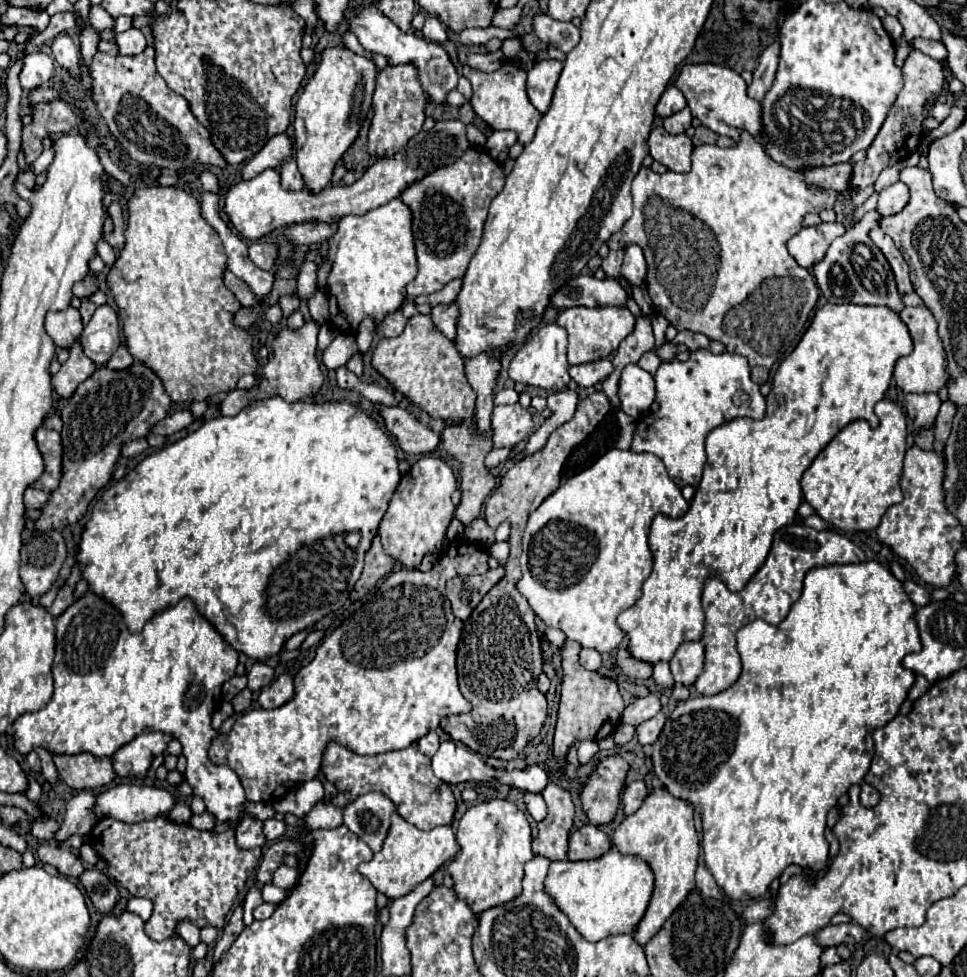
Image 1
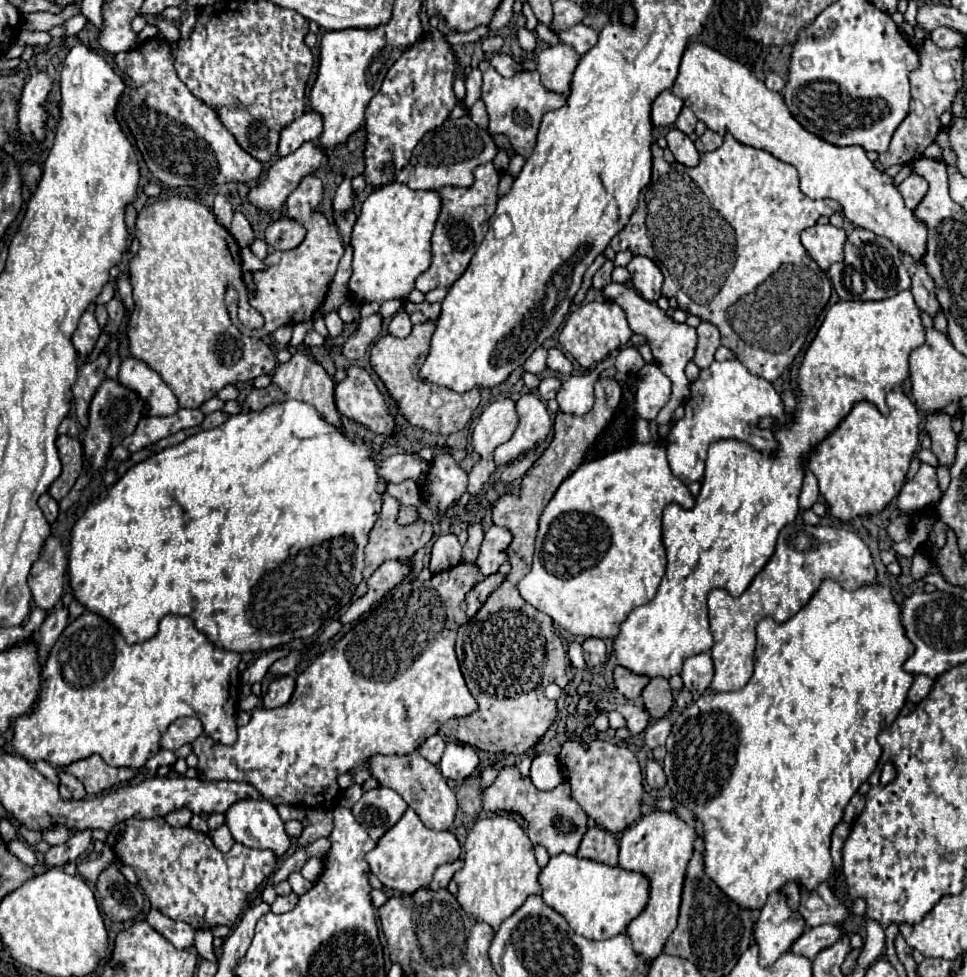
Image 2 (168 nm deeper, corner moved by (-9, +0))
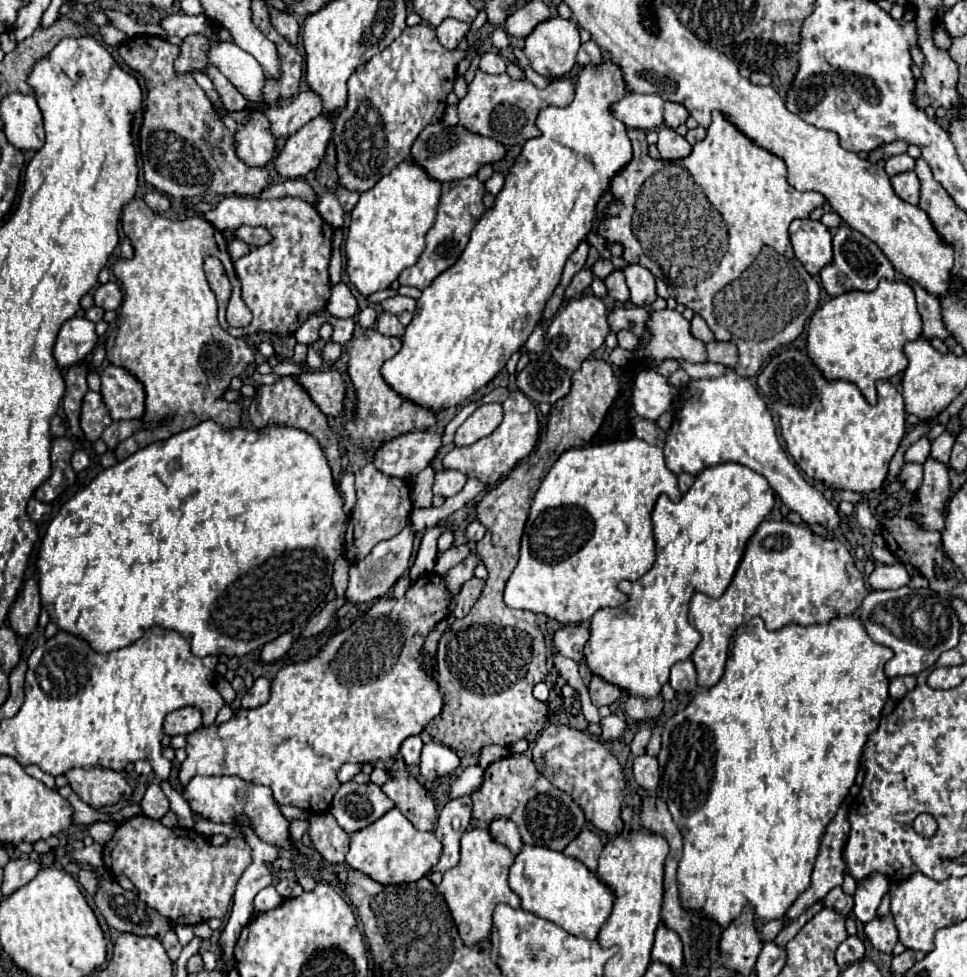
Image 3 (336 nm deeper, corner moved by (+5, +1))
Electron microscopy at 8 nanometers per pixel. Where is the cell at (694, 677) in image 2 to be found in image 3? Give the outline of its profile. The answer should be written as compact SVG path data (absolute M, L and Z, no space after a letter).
M684 660L684 662L676 662L672 666L670 672L670 686L676 692L692 692L696 690L696 668L692 660Z

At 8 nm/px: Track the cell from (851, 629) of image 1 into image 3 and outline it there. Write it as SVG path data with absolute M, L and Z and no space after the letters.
M752 618L748 624L742 624L732 638L730 654L726 660L726 672L720 682L708 690L702 690L694 696L694 700L678 714L674 714L664 724L662 734L662 750L658 754L662 780L658 786L658 796L662 796L674 816L676 826L682 830L684 838L684 854L678 866L678 882L680 882L680 902L686 910L696 912L704 918L718 922L720 928L726 928L744 906L754 908L754 924L762 928L770 920L778 920L786 914L792 902L810 886L810 874L814 868L814 860L820 852L820 840L826 832L826 826L836 816L842 800L848 796L850 786L856 780L856 772L860 766L860 756L868 736L878 728L880 712L884 702L888 700L888 678L884 676L884 664L894 656L894 652L886 646L874 644L866 630L862 630L862 622L858 618L834 618L828 624L816 626L784 626L780 630L766 630L762 618Z

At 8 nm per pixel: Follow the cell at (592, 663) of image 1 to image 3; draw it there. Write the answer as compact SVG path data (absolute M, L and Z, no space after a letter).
M586 624L562 626L560 630L554 632L554 646L562 656L580 662L584 658L582 650L584 650L584 644L588 642L588 636L590 632Z

